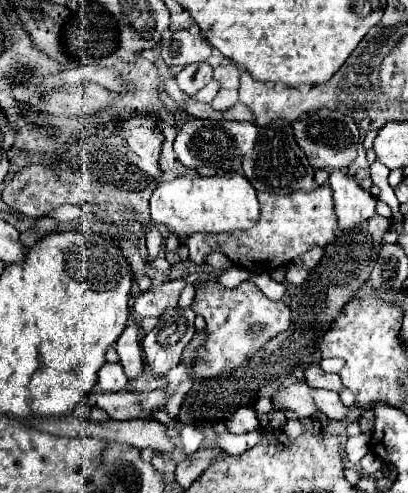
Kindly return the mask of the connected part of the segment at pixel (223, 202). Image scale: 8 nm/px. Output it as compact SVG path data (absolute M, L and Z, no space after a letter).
M185 174L181 178L161 182L149 200L151 218L157 226L167 226L179 238L195 232L233 232L249 230L259 220L259 202L255 188L243 174L223 174L223 176L199 176Z

